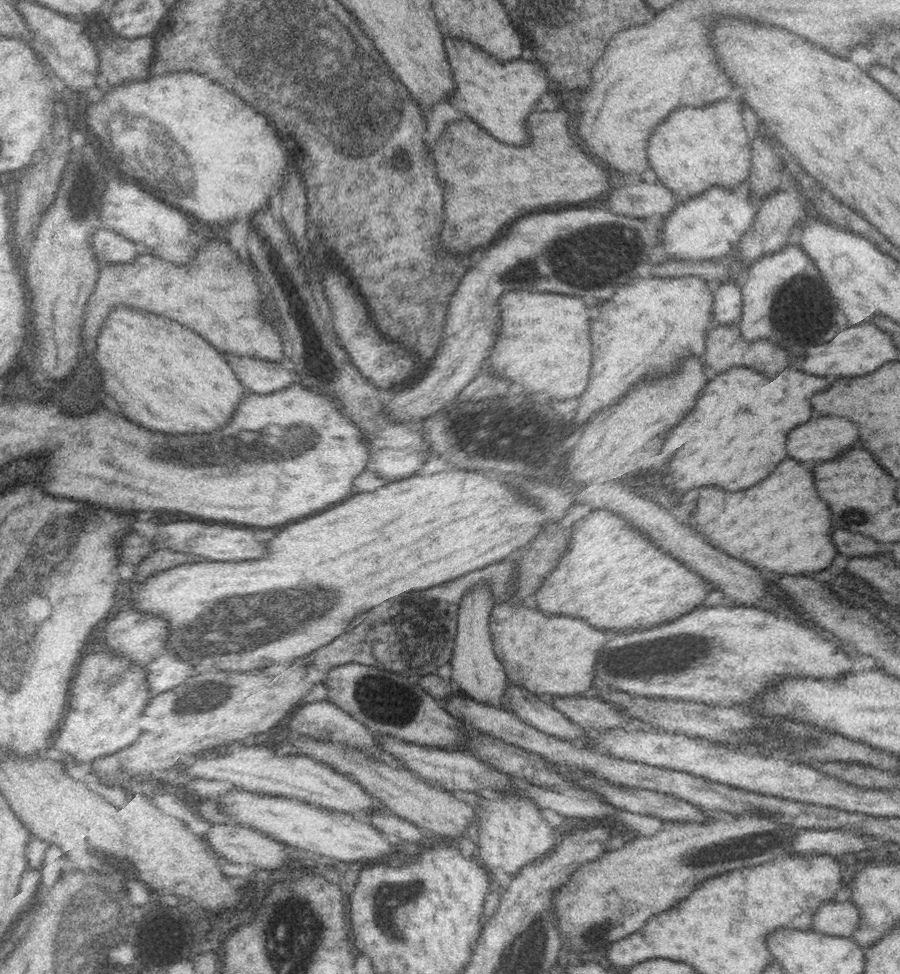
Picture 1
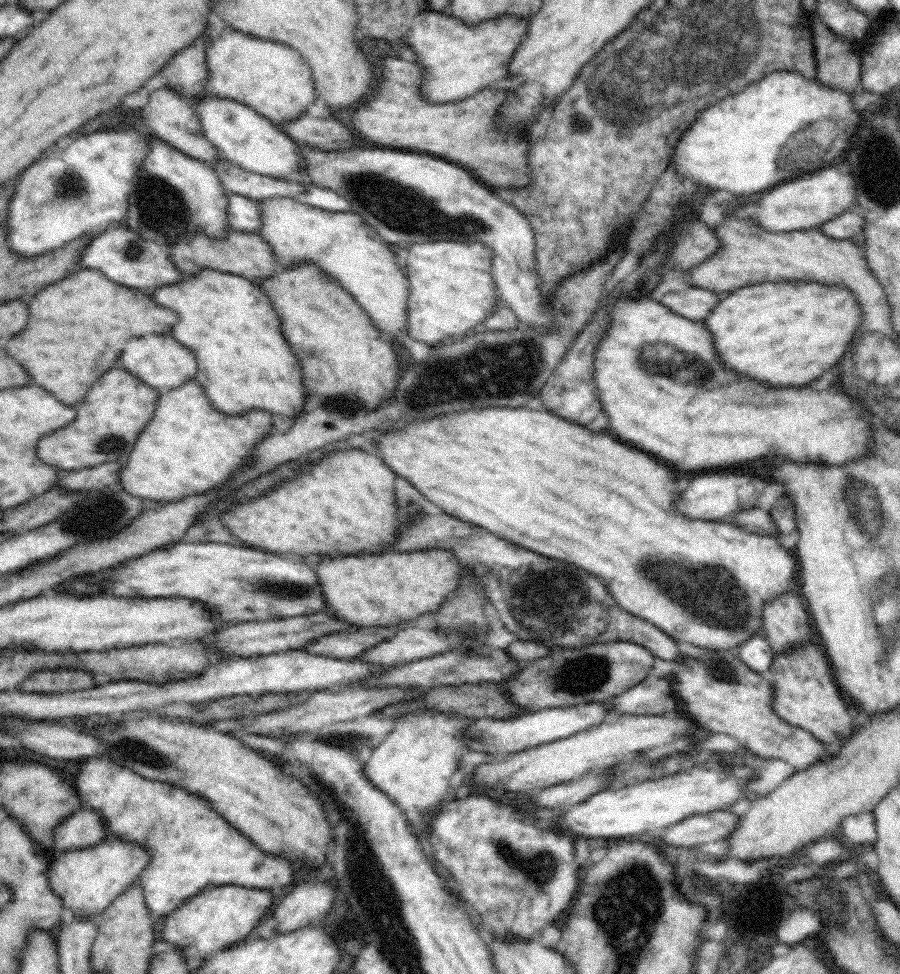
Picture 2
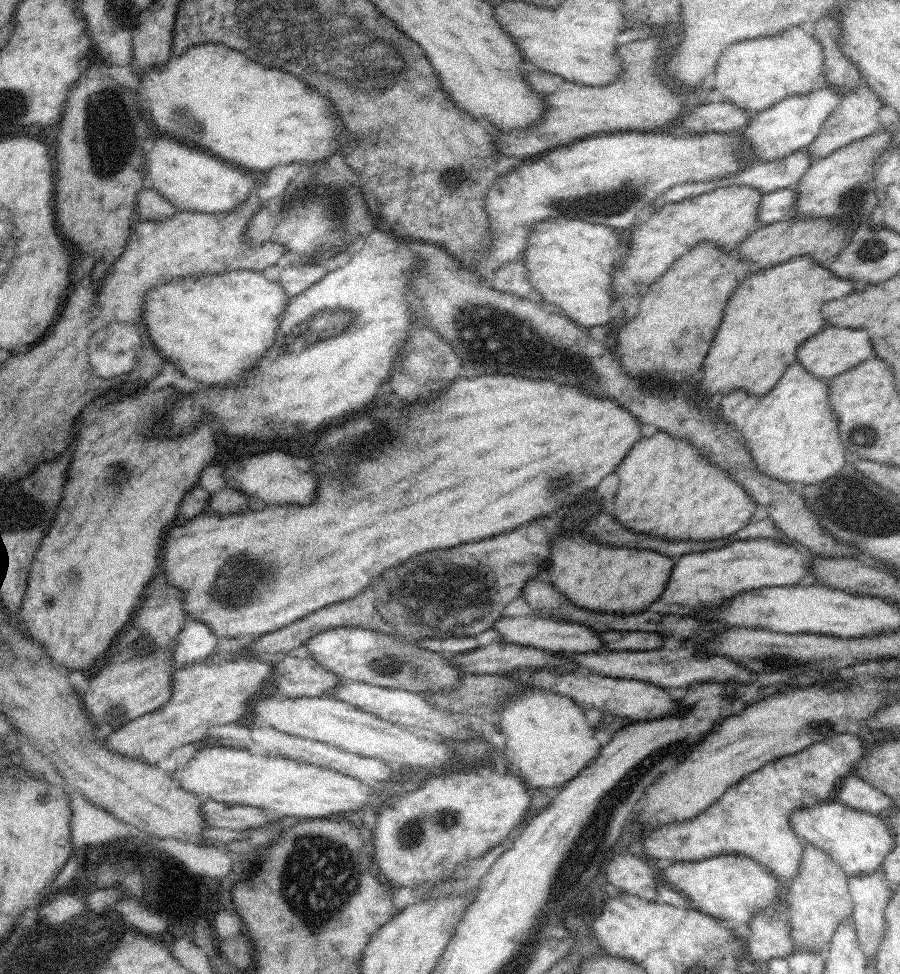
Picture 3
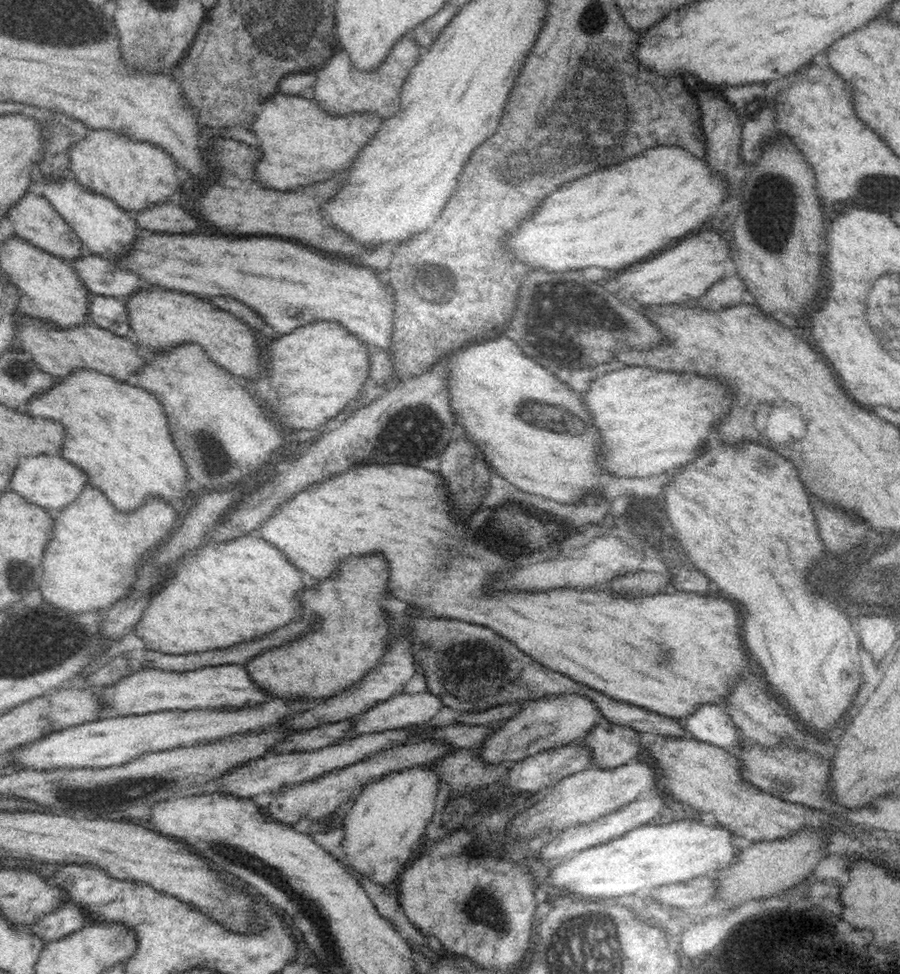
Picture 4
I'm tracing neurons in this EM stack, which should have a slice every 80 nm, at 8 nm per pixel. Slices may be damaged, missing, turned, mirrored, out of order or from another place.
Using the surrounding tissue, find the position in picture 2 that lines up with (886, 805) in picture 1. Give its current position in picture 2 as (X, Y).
(28, 706)

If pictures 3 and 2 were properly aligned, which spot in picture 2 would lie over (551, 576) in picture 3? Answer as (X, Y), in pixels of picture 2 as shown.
(460, 579)

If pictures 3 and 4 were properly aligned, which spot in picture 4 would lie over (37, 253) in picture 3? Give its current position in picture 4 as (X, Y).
(854, 326)

